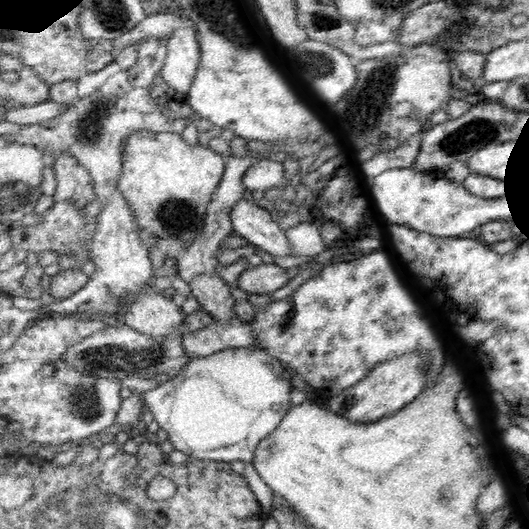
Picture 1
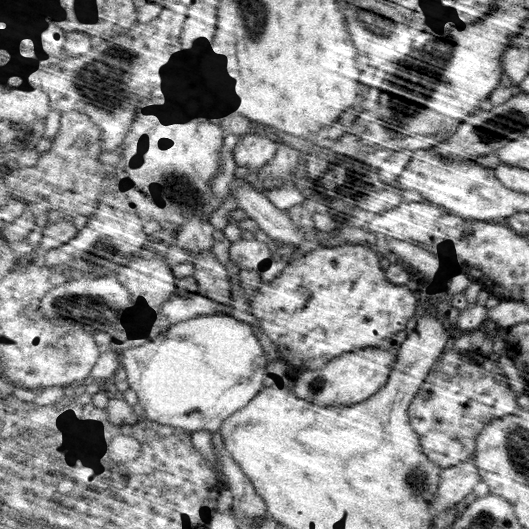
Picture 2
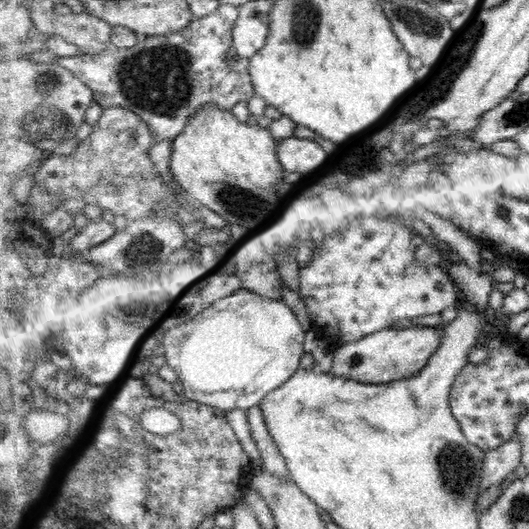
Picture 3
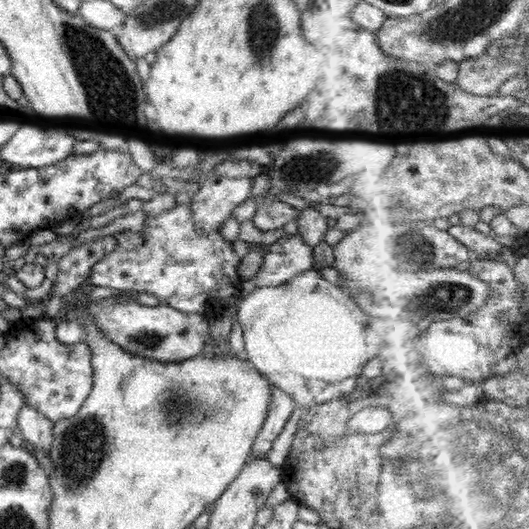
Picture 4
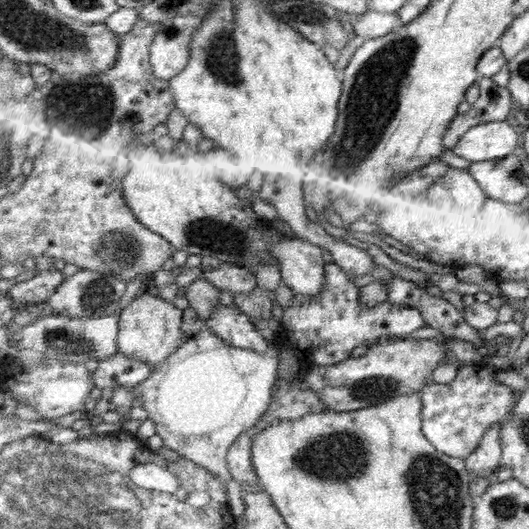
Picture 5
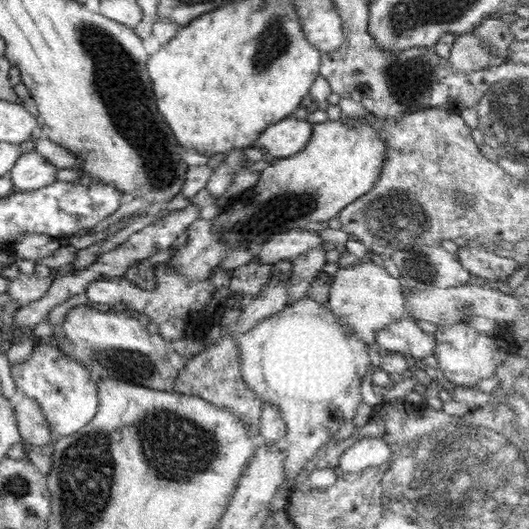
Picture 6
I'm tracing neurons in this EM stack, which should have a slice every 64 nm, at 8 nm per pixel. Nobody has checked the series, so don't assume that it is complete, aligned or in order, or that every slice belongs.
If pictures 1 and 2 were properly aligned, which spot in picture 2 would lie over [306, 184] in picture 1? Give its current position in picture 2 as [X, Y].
[303, 167]

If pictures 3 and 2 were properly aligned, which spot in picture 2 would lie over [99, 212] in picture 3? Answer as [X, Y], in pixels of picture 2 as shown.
[57, 218]

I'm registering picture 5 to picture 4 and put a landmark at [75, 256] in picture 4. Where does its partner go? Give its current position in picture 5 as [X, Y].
[436, 301]

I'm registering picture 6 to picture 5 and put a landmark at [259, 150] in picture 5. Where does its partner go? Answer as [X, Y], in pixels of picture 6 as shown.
[238, 126]

